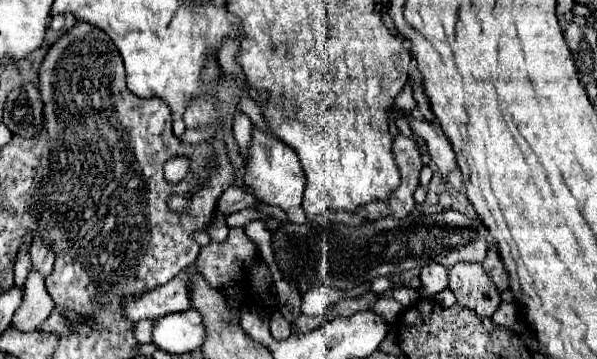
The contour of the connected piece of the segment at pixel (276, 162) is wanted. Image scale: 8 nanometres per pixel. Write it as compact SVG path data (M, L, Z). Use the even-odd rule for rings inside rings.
M254 128L252 134L252 148L248 154L248 166L244 176L246 186L252 190L252 194L258 200L264 200L266 204L274 204L282 210L290 210L292 206L302 206L302 194L304 194L304 172L300 162L296 162L294 150L284 144L278 138L266 136L264 132Z

